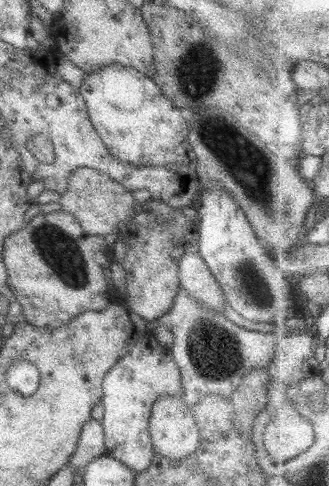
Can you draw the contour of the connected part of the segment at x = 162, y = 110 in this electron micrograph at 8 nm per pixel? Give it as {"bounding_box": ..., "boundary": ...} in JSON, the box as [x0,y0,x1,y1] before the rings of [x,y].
{"bounding_box":[79,64,189,168],"boundary":[[[111,64],[85,73],[79,86],[94,131],[107,151],[117,159],[152,168],[168,164],[189,164],[186,115],[161,93],[149,77],[131,67]]]}

